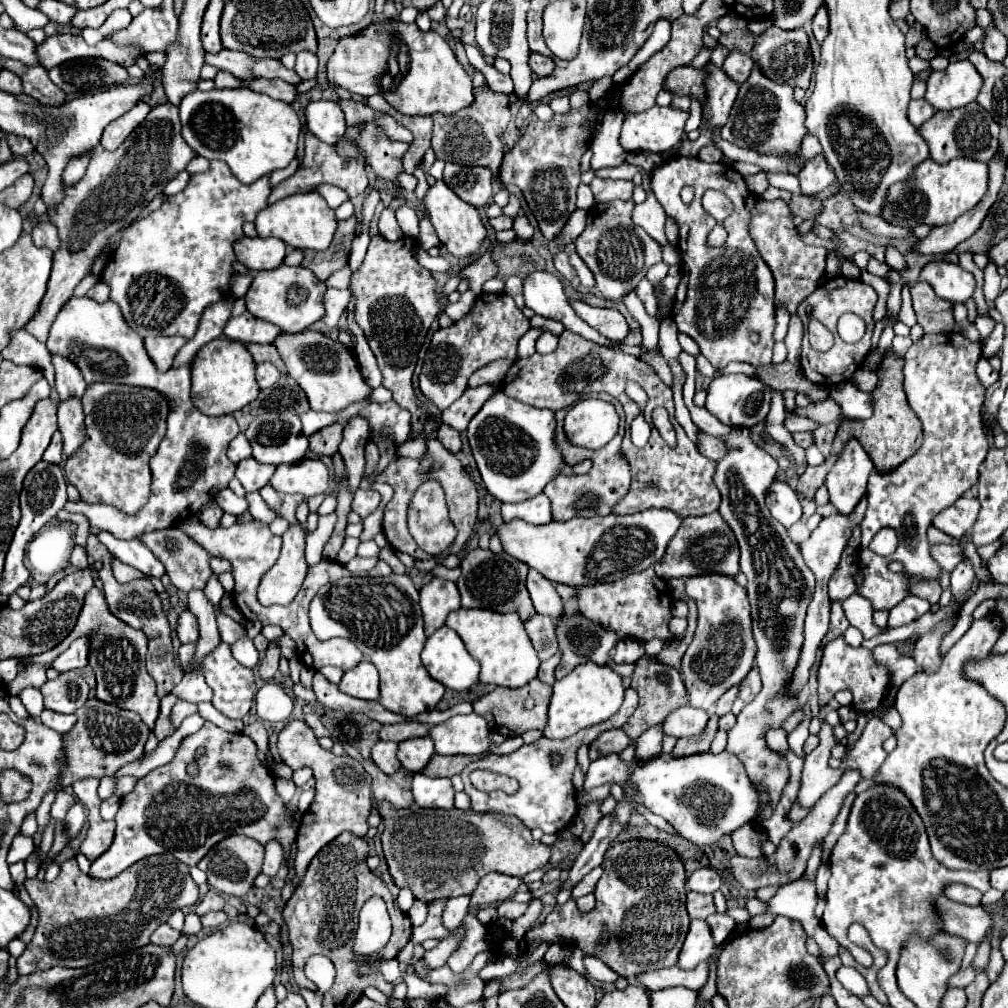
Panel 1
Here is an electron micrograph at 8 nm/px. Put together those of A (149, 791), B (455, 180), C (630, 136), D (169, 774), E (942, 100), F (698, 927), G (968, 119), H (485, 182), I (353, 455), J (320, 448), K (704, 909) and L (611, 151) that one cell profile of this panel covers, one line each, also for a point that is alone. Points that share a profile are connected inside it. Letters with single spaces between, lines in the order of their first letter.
A D
B H
C
E
F
G
I
J
K
L

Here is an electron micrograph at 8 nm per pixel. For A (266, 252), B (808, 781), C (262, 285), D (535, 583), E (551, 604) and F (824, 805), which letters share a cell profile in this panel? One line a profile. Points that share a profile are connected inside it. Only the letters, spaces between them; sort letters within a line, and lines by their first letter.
A
B
C
D E
F

